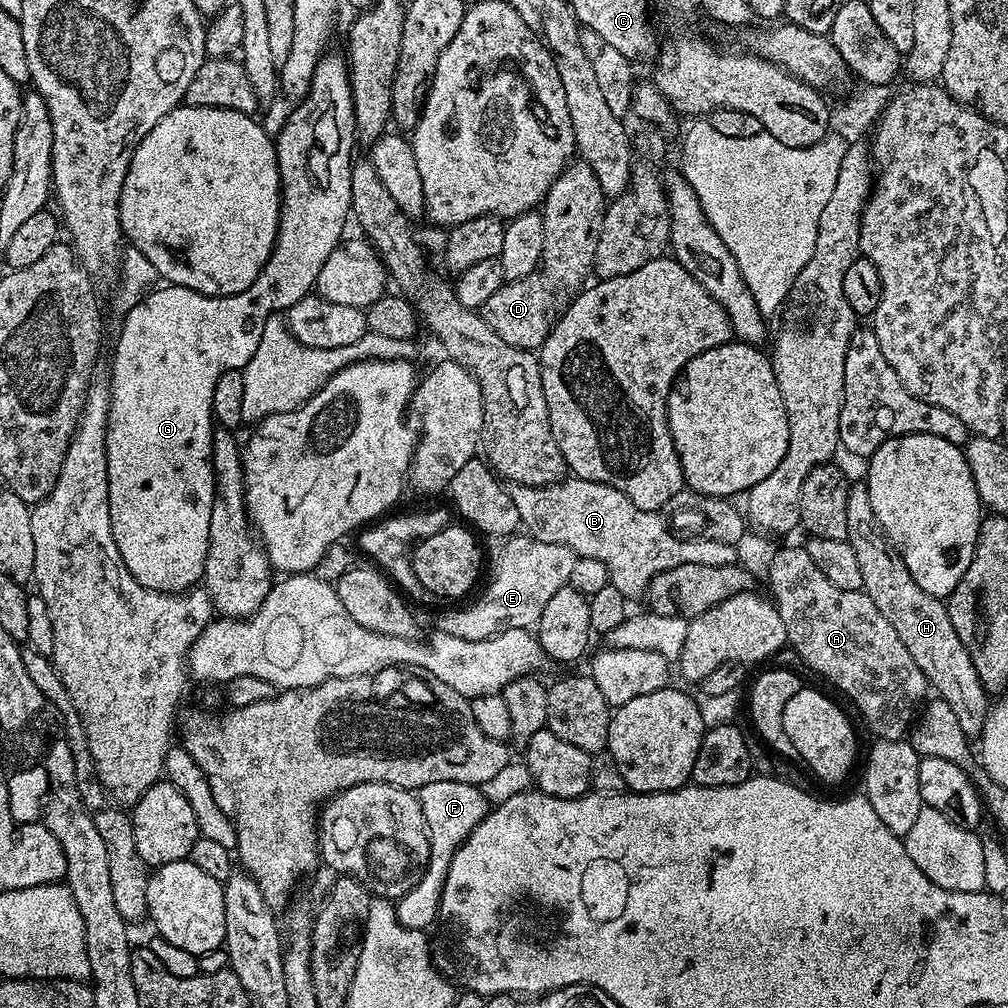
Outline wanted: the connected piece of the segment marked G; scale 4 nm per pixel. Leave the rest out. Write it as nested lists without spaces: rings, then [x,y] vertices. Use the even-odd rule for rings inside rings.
[[[328,54],[328,55],[325,55],[325,56],[324,56],[324,57],[323,57],[323,58],[321,58],[321,59],[320,59],[320,61],[319,61],[319,62],[318,62],[318,66],[317,66],[317,67],[316,67],[316,69],[315,69],[315,70],[314,70],[314,74],[313,74],[313,75],[312,75],[312,84],[311,84],[311,86],[309,86],[309,87],[308,87],[308,95],[307,95],[307,96],[305,96],[305,97],[304,97],[304,99],[303,99],[303,100],[301,100],[301,101],[299,101],[299,103],[297,103],[297,104],[296,104],[296,105],[295,105],[295,107],[293,107],[293,108],[296,108],[296,109],[294,109],[294,110],[293,110],[293,112],[292,112],[292,113],[290,113],[290,114],[289,114],[289,116],[288,116],[288,121],[286,121],[286,122],[285,122],[285,124],[284,124],[284,125],[282,125],[282,126],[281,126],[281,128],[280,128],[280,137],[279,137],[279,136],[278,136],[278,135],[277,135],[277,136],[276,136],[276,137],[275,137],[275,140],[274,140],[274,143],[275,143],[275,145],[276,145],[276,161],[277,161],[277,162],[278,162],[278,170],[279,170],[279,171],[280,171],[280,225],[279,225],[279,226],[278,226],[278,230],[277,230],[277,231],[276,231],[276,244],[275,244],[275,245],[274,245],[274,246],[273,246],[273,247],[272,247],[272,253],[271,253],[271,254],[270,254],[270,258],[269,258],[269,259],[268,259],[268,260],[267,260],[267,261],[266,261],[266,262],[265,262],[265,264],[264,264],[264,269],[262,269],[262,271],[260,271],[260,273],[259,273],[259,274],[258,274],[258,278],[257,278],[257,279],[256,279],[256,280],[255,280],[255,282],[254,282],[254,283],[253,283],[253,284],[251,284],[251,286],[250,286],[250,287],[248,287],[248,289],[246,289],[246,291],[245,291],[245,292],[243,292],[243,293],[242,293],[242,294],[234,294],[234,295],[233,295],[233,296],[203,296],[203,294],[202,294],[202,293],[201,293],[201,292],[195,292],[195,291],[194,291],[194,290],[190,290],[190,289],[189,289],[189,288],[177,288],[177,287],[175,287],[175,286],[160,286],[160,287],[157,287],[157,288],[156,288],[156,289],[155,289],[155,290],[153,290],[153,291],[151,291],[151,292],[149,292],[149,293],[148,293],[148,295],[147,295],[147,296],[143,296],[143,297],[142,297],[142,299],[141,299],[141,300],[140,300],[140,301],[139,301],[139,302],[138,302],[138,303],[137,303],[137,304],[135,304],[135,305],[134,305],[134,306],[133,306],[133,308],[132,308],[132,309],[131,309],[131,310],[130,310],[130,311],[128,311],[128,312],[125,312],[125,313],[123,313],[123,316],[122,316],[122,319],[124,319],[124,325],[122,325],[122,326],[121,326],[121,328],[120,328],[120,337],[118,337],[118,338],[117,338],[117,340],[116,340],[116,353],[114,353],[114,354],[113,354],[113,356],[112,356],[112,380],[111,380],[111,379],[110,379],[110,391],[111,391],[111,393],[112,393],[112,401],[111,401],[111,402],[110,402],[110,410],[109,410],[109,411],[108,411],[108,433],[107,433],[107,434],[106,434],[106,462],[107,462],[107,463],[108,463],[108,505],[109,505],[109,506],[110,506],[110,526],[111,526],[111,527],[112,527],[112,533],[113,533],[113,534],[114,534],[114,542],[115,542],[115,543],[116,543],[116,545],[117,545],[117,546],[118,546],[118,554],[122,554],[122,558],[123,558],[123,559],[124,559],[124,561],[125,561],[125,562],[126,562],[126,566],[127,566],[127,567],[128,567],[128,569],[129,569],[129,570],[130,570],[130,574],[134,574],[134,578],[135,578],[135,579],[136,579],[136,581],[138,581],[138,582],[139,582],[139,583],[140,583],[140,584],[141,584],[141,585],[142,585],[142,586],[143,586],[143,588],[153,588],[153,590],[154,590],[154,591],[155,591],[155,592],[170,592],[170,593],[173,593],[173,594],[183,594],[183,593],[185,593],[185,592],[187,592],[187,591],[189,591],[189,589],[191,589],[191,588],[192,588],[192,587],[193,587],[193,586],[196,586],[196,585],[199,585],[199,584],[200,584],[200,583],[201,583],[201,580],[202,580],[202,577],[203,577],[203,575],[204,575],[204,563],[205,563],[205,562],[206,562],[206,550],[207,550],[207,549],[208,549],[208,539],[209,539],[209,538],[210,538],[210,514],[211,514],[211,513],[212,513],[212,507],[213,507],[213,506],[214,506],[214,498],[215,498],[215,497],[216,497],[216,477],[215,477],[215,476],[213,476],[213,475],[212,475],[212,461],[211,461],[211,459],[212,459],[212,433],[213,433],[213,431],[214,431],[214,417],[213,417],[213,415],[212,415],[212,399],[213,399],[213,398],[214,398],[214,382],[218,382],[218,378],[222,378],[222,374],[226,374],[226,370],[242,370],[242,369],[244,369],[244,368],[245,368],[245,366],[247,366],[247,364],[248,364],[248,363],[249,363],[249,362],[250,362],[250,358],[254,358],[254,350],[258,350],[258,342],[262,342],[262,326],[266,326],[266,322],[267,322],[267,321],[268,321],[268,318],[269,318],[269,316],[271,316],[271,315],[273,315],[273,314],[284,314],[284,313],[287,313],[287,311],[288,311],[288,309],[290,309],[290,308],[292,308],[292,307],[293,307],[293,306],[295,306],[295,305],[296,305],[296,304],[297,304],[297,302],[298,302],[298,301],[299,301],[299,300],[301,300],[301,298],[302,298],[302,297],[303,297],[303,296],[307,296],[307,295],[309,295],[309,293],[311,293],[311,292],[312,292],[312,291],[313,291],[313,289],[315,289],[315,286],[316,286],[316,279],[317,279],[317,278],[318,278],[318,274],[322,274],[322,266],[326,266],[326,258],[330,258],[330,254],[334,254],[334,250],[335,250],[335,249],[336,249],[336,248],[338,248],[338,247],[340,247],[340,245],[341,245],[341,243],[342,243],[342,241],[343,241],[343,240],[344,240],[344,239],[345,239],[345,236],[344,236],[344,227],[346,227],[346,226],[347,226],[347,224],[348,224],[348,220],[349,220],[349,224],[350,224],[350,217],[351,217],[351,216],[352,216],[352,199],[351,199],[351,198],[350,198],[350,178],[351,178],[351,177],[352,177],[352,165],[353,165],[353,163],[354,163],[354,155],[353,155],[353,156],[352,156],[352,147],[354,147],[354,146],[355,146],[355,147],[357,147],[357,144],[358,144],[358,137],[357,137],[357,135],[356,135],[356,119],[355,119],[355,118],[354,118],[354,102],[353,102],[353,101],[352,101],[352,77],[351,77],[351,75],[350,75],[350,68],[349,68],[349,65],[348,65],[348,64],[347,64],[347,63],[346,63],[346,60],[345,60],[345,57],[344,57],[344,56],[343,56],[343,55],[340,55],[340,56],[331,56],[331,54]]]

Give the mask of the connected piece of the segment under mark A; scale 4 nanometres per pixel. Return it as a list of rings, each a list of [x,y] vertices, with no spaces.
[[[814,560],[811,562],[800,562],[800,574],[786,574],[786,592],[784,594],[775,594],[772,596],[773,603],[776,605],[779,611],[779,616],[782,618],[783,624],[787,628],[787,636],[789,645],[793,647],[797,654],[818,674],[824,676],[828,681],[832,682],[842,693],[846,694],[858,708],[861,716],[864,718],[864,722],[867,728],[872,732],[872,736],[882,740],[901,740],[909,731],[921,704],[925,701],[926,690],[929,689],[929,682],[922,674],[922,670],[919,669],[918,664],[914,661],[914,658],[910,655],[910,650],[906,649],[905,643],[902,642],[902,638],[899,637],[897,630],[894,626],[891,626],[882,615],[882,610],[879,610],[873,600],[868,596],[868,593],[861,591],[848,591],[841,590],[830,581],[830,578],[826,574],[819,570],[815,565]]]

